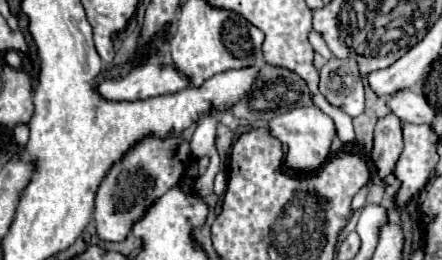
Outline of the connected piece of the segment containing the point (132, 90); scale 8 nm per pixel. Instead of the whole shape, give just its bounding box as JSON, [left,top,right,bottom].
[98,63,190,101]

